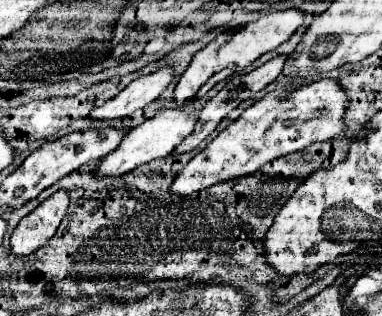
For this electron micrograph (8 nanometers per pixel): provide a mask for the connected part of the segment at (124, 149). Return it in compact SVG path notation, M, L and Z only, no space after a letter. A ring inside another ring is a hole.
M174 108L174 110L160 110L154 118L146 120L144 124L132 128L120 142L116 150L106 154L104 158L98 160L94 174L96 176L122 176L132 170L136 170L142 164L148 164L156 158L168 156L194 128L198 120L198 110L184 110L184 108Z

